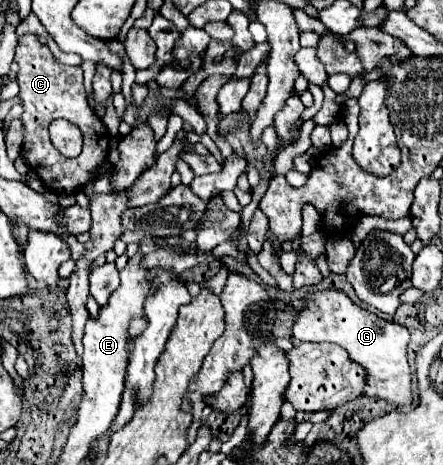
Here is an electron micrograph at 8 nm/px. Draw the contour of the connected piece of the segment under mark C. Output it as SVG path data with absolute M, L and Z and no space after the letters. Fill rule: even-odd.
M26 34L18 40L16 62L20 64L20 72L16 80L20 84L20 98L24 106L22 122L26 128L22 156L28 162L28 166L40 174L40 178L46 182L46 186L52 192L72 194L82 184L90 182L90 172L96 170L96 166L108 158L108 148L110 148L110 136L104 122L88 106L82 68L64 66L62 62L58 62L54 54L48 50L48 46L42 46L34 34ZM56 118L66 118L82 130L84 150L78 158L66 158L52 146L48 136L48 126Z

